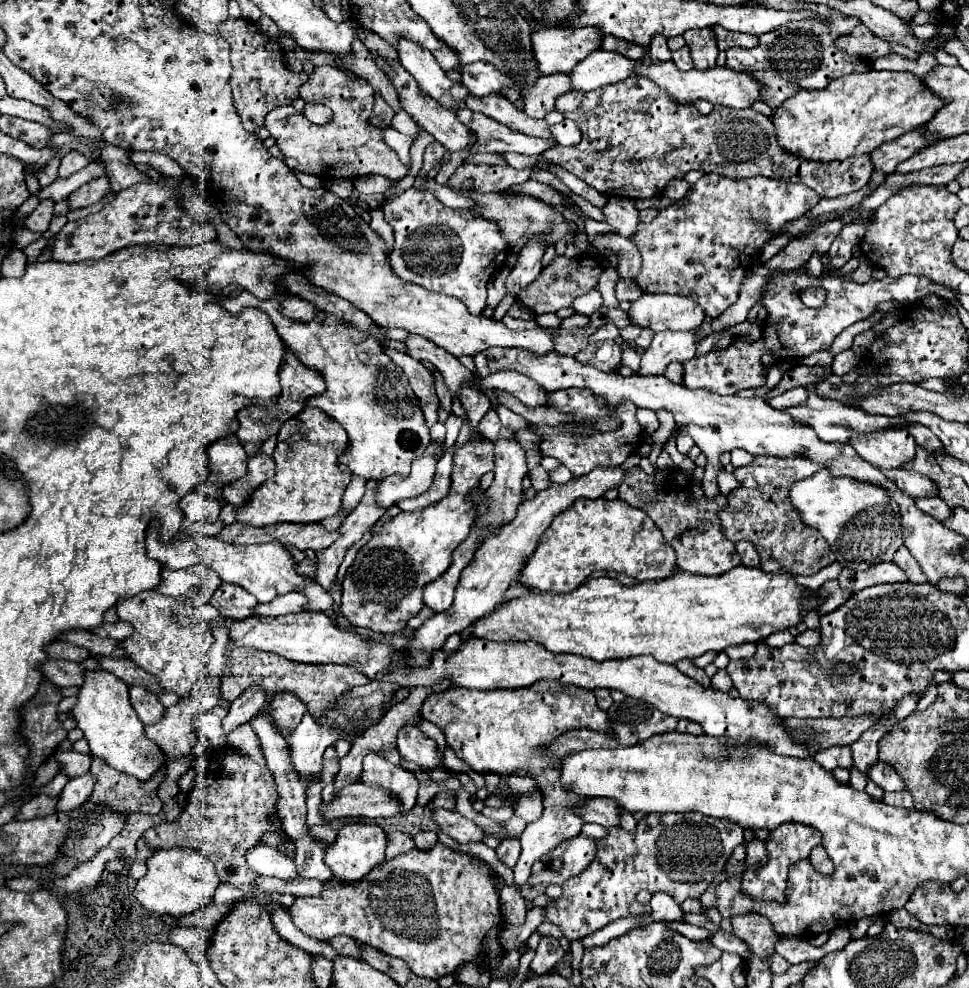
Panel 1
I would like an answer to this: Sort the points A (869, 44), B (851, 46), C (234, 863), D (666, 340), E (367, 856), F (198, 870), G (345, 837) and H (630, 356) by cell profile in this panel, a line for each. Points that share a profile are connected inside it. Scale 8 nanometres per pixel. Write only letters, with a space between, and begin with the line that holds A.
A B
C
D
E G
F
H

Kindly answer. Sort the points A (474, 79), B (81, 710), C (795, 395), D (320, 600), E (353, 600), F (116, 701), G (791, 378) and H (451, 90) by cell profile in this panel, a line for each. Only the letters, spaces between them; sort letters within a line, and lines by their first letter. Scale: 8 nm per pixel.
A
B F
C
D
E
G
H

